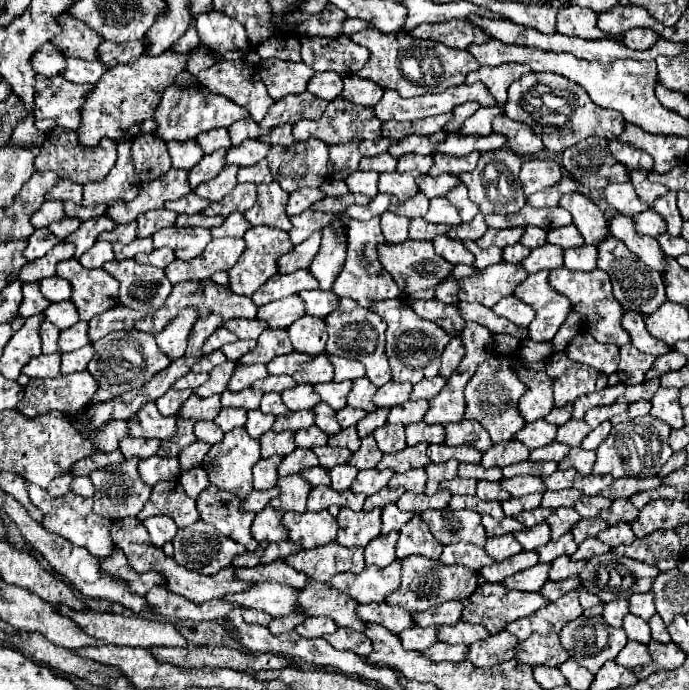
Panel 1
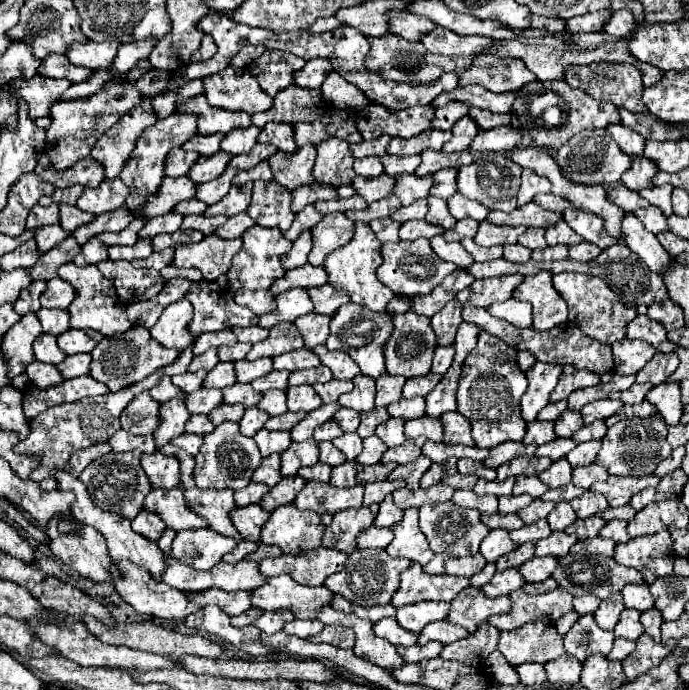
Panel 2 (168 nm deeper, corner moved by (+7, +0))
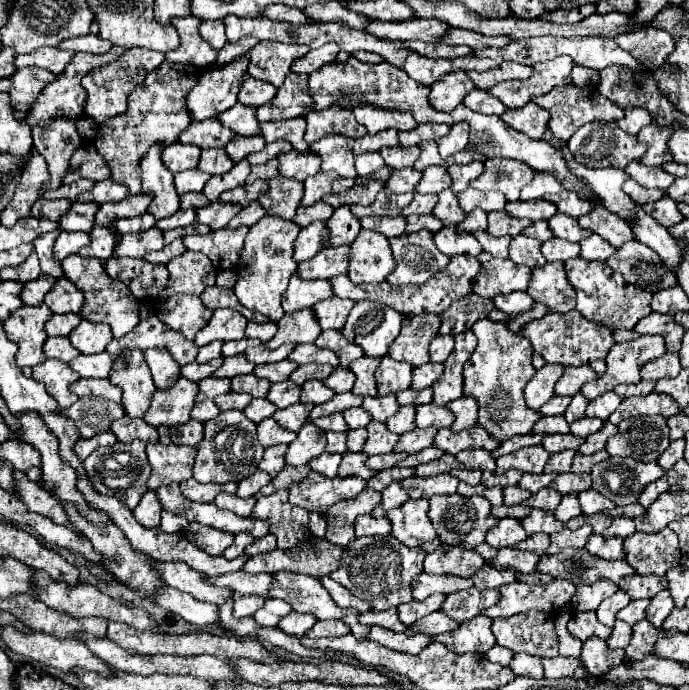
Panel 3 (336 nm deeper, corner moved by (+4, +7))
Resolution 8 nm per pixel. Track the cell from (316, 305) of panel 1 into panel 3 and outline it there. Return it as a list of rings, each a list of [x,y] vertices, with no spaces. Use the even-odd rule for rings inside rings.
[[[456,256],[450,258],[450,264],[436,272],[424,286],[392,286],[388,282],[382,282],[380,286],[366,286],[366,290],[362,286],[356,286],[354,282],[348,282],[348,276],[336,276],[330,280],[334,296],[338,298],[350,298],[354,302],[358,300],[376,300],[376,302],[384,302],[386,306],[398,310],[400,314],[442,314],[454,300],[462,298],[464,294],[468,294],[472,290],[472,280],[476,278],[480,270],[480,262],[474,256]]]

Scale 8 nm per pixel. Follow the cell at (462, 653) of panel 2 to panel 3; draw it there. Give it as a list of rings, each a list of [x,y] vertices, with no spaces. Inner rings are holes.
[[[480,614],[472,620],[466,620],[458,626],[454,632],[446,632],[434,638],[436,642],[442,642],[448,650],[456,654],[486,654],[496,642],[492,634],[492,618]]]

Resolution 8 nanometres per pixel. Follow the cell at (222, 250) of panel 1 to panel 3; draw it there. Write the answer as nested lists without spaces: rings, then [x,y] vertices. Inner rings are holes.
[[[240,226],[236,230],[222,228],[216,232],[208,232],[204,236],[184,236],[184,246],[186,250],[204,252],[218,270],[232,270],[240,258],[246,234],[246,226]]]

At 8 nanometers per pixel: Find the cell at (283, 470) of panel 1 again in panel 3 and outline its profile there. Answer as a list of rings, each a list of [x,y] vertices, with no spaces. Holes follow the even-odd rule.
[[[306,422],[302,430],[298,432],[296,440],[288,444],[286,452],[286,464],[290,466],[302,466],[308,464],[310,458],[322,454],[326,450],[326,432],[316,428],[312,422]]]

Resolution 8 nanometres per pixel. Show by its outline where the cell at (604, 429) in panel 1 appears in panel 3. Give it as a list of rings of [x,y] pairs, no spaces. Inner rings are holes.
[[[580,418],[570,424],[570,432],[580,438],[586,438],[588,434],[598,432],[602,426],[604,426],[604,422],[600,418]]]

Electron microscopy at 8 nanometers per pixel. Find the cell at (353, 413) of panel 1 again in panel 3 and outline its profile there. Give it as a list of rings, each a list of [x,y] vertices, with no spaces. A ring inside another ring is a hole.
[[[358,406],[358,408],[348,408],[348,410],[344,412],[344,420],[346,420],[346,424],[348,424],[350,428],[366,428],[372,418]]]

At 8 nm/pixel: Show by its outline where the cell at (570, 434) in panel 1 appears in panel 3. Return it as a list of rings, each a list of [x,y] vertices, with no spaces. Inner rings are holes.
[[[574,394],[574,396],[572,396],[572,402],[570,402],[570,406],[568,406],[568,410],[564,412],[566,422],[572,424],[574,420],[584,418],[584,410],[586,410],[586,406],[588,406],[588,400],[586,400],[582,394]]]

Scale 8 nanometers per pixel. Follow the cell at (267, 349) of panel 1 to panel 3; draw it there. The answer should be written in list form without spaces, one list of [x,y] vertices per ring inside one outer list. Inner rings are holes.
[[[298,310],[296,314],[284,314],[278,322],[278,334],[266,342],[266,348],[278,348],[280,344],[314,342],[320,336],[320,324],[312,318],[312,310]]]

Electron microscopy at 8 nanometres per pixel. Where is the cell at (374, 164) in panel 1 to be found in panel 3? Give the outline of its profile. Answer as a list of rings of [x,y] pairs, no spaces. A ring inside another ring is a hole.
[[[366,152],[366,154],[356,156],[356,170],[358,170],[358,176],[372,174],[372,172],[380,170],[382,166],[384,166],[384,160],[382,160],[380,152]]]

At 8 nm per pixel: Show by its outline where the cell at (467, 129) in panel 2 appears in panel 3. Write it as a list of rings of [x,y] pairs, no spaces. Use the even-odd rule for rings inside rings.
[[[458,122],[458,124],[454,124],[454,126],[450,128],[450,134],[438,140],[440,156],[442,156],[442,158],[448,158],[450,154],[456,154],[456,152],[464,150],[466,144],[468,144],[468,132],[470,132],[468,122]]]

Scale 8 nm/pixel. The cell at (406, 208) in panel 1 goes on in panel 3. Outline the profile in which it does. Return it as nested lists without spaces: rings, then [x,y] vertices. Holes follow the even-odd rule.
[[[414,194],[414,200],[410,206],[402,210],[402,216],[412,216],[412,214],[432,214],[432,208],[436,204],[436,194]]]

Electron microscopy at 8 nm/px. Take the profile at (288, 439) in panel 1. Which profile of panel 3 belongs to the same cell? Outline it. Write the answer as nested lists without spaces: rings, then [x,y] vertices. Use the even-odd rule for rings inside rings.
[[[272,418],[262,420],[258,424],[258,440],[264,448],[274,446],[274,444],[290,444],[296,438],[296,432],[290,432],[286,428],[282,428],[278,422],[274,422]]]

